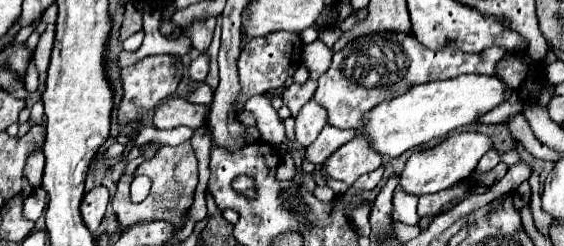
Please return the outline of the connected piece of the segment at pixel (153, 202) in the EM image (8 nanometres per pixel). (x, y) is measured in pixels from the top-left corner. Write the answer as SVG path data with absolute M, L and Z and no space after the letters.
M186 141L178 147L160 147L154 159L144 161L136 169L136 175L150 177L152 189L150 189L150 195L140 205L134 205L130 201L132 177L120 177L118 189L112 197L112 209L114 209L120 225L134 225L134 223L144 223L144 221L168 221L170 225L180 227L184 215L192 207L194 191L198 185L198 159L196 159L190 143Z

